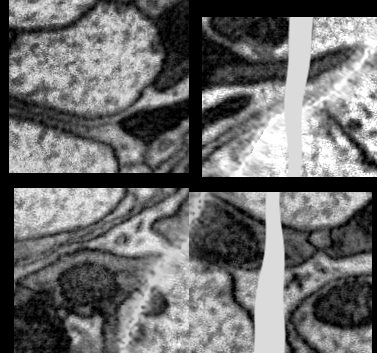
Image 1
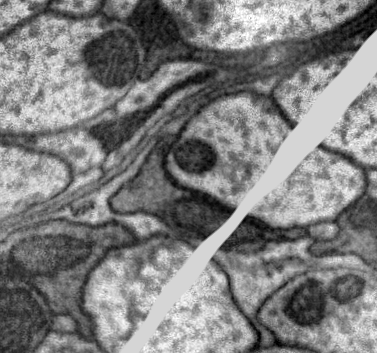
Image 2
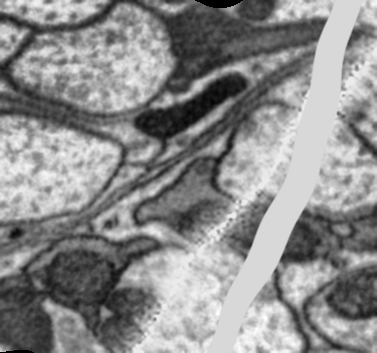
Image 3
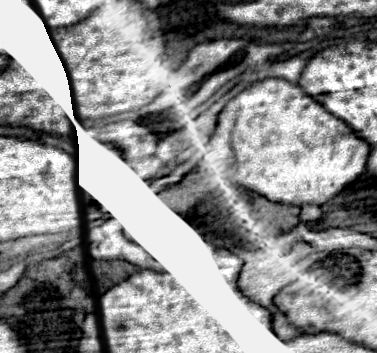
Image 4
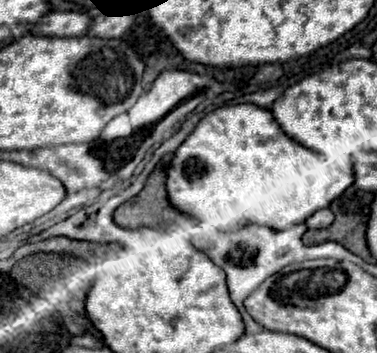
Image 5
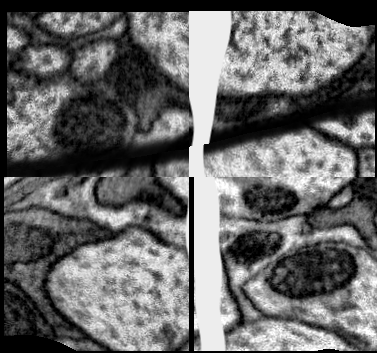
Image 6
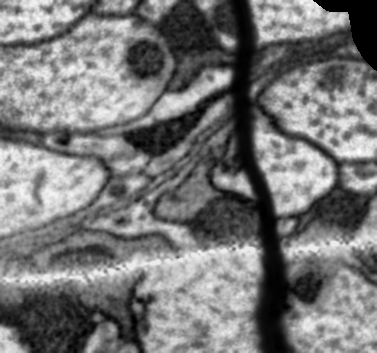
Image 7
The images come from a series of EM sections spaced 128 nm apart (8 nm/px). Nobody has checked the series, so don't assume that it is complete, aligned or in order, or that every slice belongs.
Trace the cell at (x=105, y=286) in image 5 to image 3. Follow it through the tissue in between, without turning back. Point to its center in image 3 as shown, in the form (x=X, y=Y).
(x=210, y=317)

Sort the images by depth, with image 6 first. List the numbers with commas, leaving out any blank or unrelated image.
6, 5, 2, 7, 4, 1, 3

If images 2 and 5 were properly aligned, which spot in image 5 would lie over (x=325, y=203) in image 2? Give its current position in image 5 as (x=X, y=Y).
(x=321, y=192)

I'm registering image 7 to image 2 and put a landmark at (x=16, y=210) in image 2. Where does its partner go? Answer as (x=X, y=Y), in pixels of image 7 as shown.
(x=37, y=221)

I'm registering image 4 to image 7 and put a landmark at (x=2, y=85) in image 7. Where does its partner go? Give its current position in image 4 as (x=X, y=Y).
(x=7, y=102)

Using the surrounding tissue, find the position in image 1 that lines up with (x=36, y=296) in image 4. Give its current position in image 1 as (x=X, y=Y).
(x=21, y=304)

